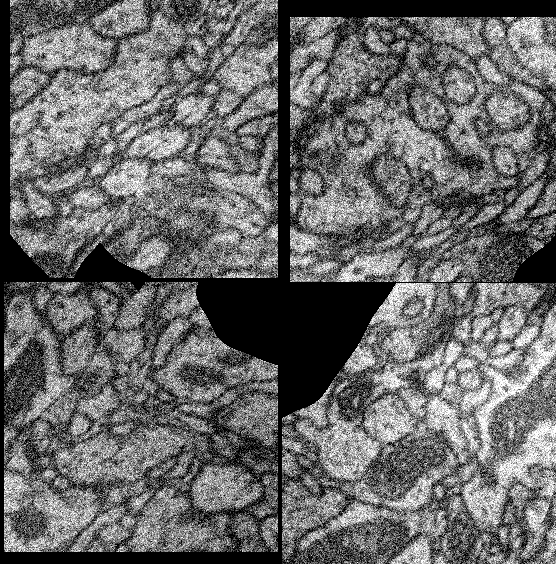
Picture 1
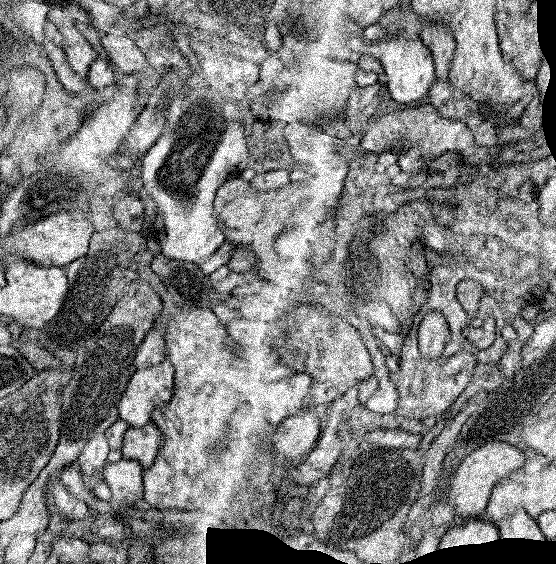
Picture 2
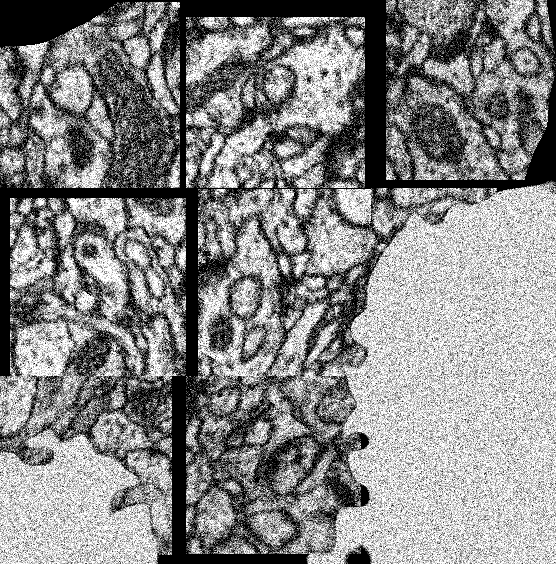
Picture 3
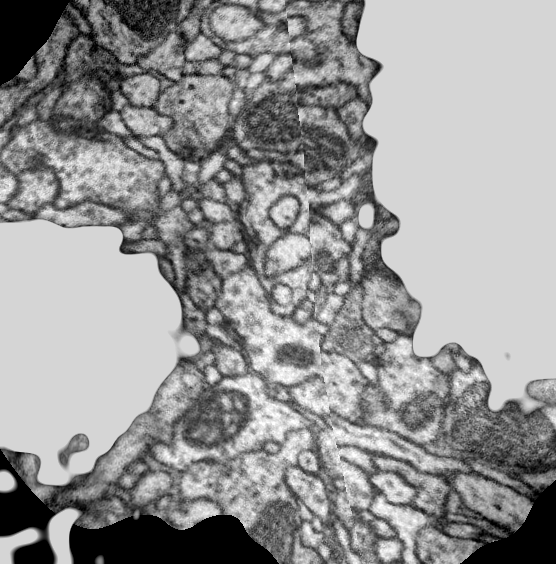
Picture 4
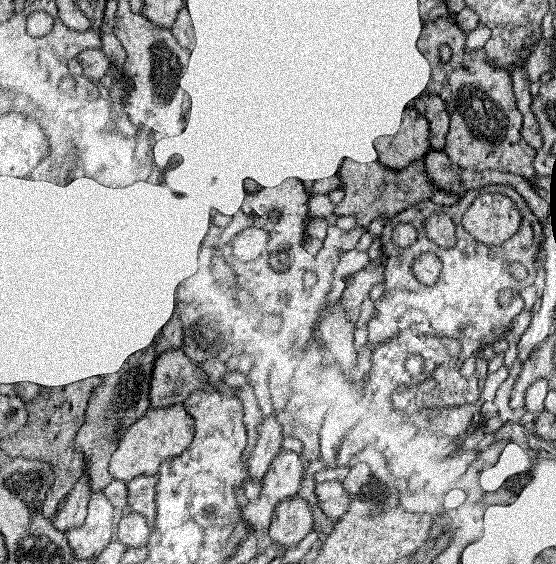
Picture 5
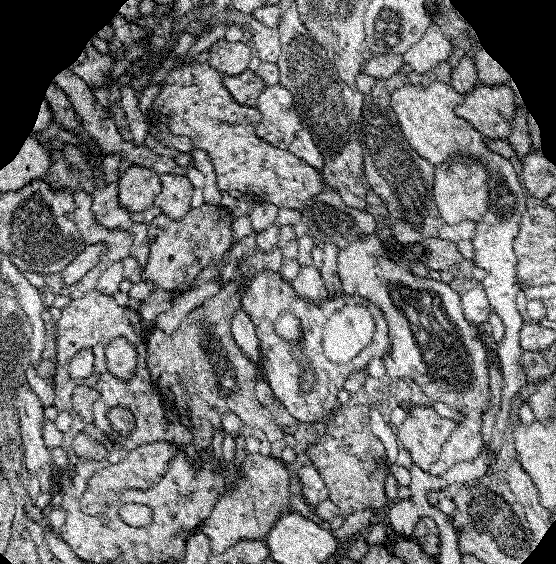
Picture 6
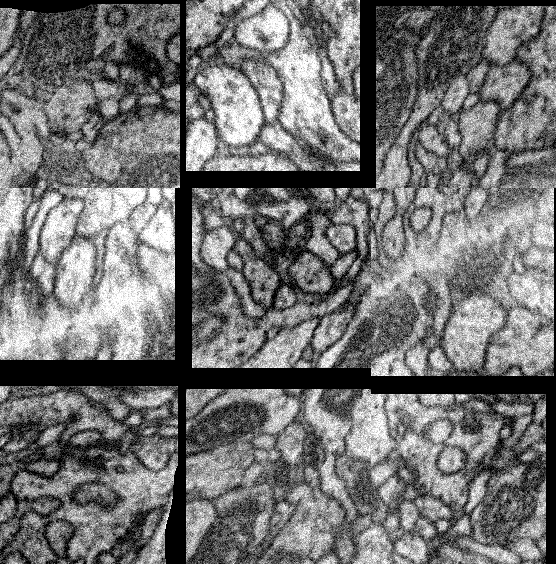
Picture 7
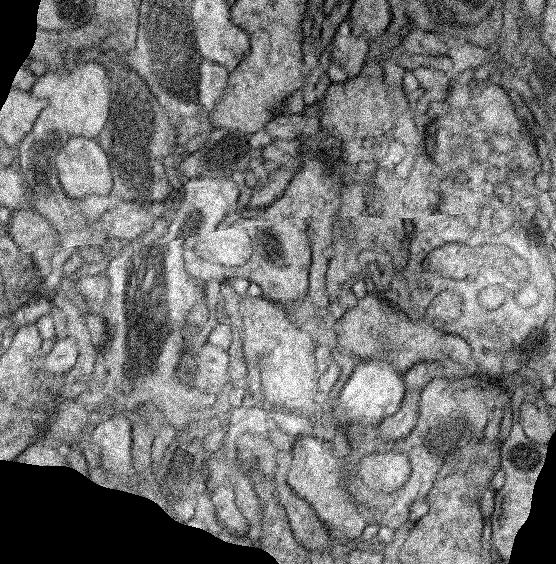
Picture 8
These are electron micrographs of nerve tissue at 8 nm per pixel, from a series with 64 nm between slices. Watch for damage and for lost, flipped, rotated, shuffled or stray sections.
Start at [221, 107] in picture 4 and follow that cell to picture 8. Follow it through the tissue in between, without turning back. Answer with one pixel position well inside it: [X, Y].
[362, 107]

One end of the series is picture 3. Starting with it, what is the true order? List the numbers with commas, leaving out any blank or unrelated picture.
3, 5, 1, 8, 6, 2, 7, 4

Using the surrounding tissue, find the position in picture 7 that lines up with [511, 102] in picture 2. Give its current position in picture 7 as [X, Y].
[353, 161]

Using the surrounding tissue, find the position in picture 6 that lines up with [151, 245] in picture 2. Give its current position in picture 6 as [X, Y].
[391, 238]

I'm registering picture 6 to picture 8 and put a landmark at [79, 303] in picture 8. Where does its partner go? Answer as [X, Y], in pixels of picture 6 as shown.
[495, 304]

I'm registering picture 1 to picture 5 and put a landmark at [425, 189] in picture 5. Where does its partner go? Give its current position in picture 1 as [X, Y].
[470, 46]

